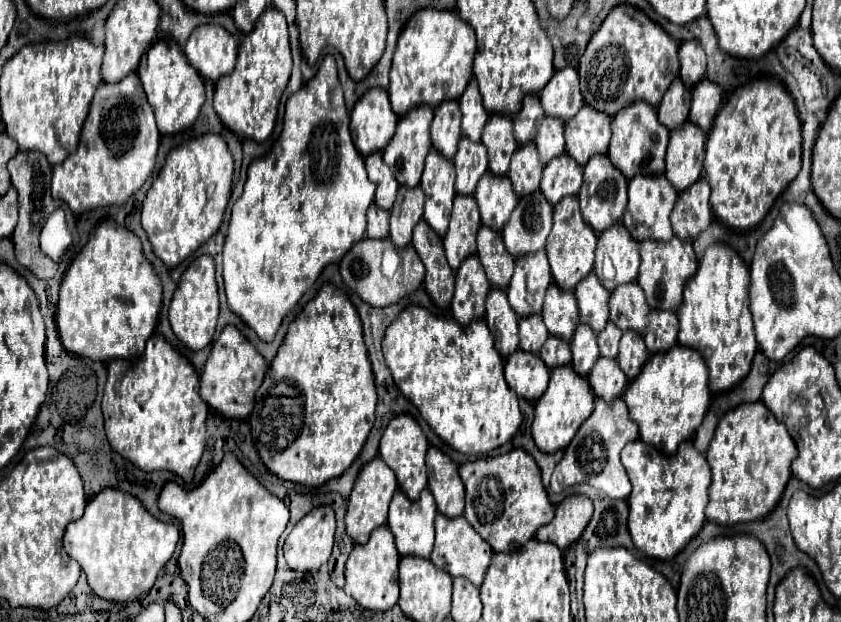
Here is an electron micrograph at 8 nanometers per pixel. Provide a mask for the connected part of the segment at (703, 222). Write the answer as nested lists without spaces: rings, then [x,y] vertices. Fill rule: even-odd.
[[[706,179],[696,181],[692,187],[678,195],[672,211],[672,229],[680,239],[694,241],[712,223],[712,209],[708,203],[710,185]]]

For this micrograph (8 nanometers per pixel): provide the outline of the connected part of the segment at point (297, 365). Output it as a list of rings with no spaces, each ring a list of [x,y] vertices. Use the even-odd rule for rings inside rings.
[[[322,285],[318,295],[306,303],[302,313],[290,323],[284,343],[274,357],[264,383],[256,391],[256,405],[248,417],[252,437],[264,465],[280,479],[318,487],[344,475],[360,455],[374,425],[376,413],[374,373],[362,343],[362,323],[352,301],[334,285]]]

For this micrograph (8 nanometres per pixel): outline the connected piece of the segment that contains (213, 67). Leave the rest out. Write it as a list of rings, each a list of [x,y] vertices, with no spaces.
[[[200,25],[192,31],[184,55],[208,81],[234,71],[236,39],[220,25]]]

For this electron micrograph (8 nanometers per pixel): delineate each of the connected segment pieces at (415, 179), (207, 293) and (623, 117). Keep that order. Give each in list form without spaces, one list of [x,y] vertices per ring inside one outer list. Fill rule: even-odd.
[[[414,107],[414,111],[408,111],[404,117],[400,117],[396,135],[392,137],[388,147],[382,151],[386,165],[394,171],[394,179],[398,179],[398,183],[404,187],[418,187],[418,183],[420,183],[424,159],[432,147],[432,141],[430,141],[432,115],[434,115],[434,109],[430,109],[430,107]]]
[[[210,255],[198,257],[182,275],[180,285],[172,297],[170,305],[170,325],[176,337],[194,351],[204,349],[212,343],[216,323],[218,323],[218,285],[214,277],[214,259]]]
[[[632,103],[612,119],[612,143],[608,157],[614,167],[632,179],[634,175],[660,175],[664,171],[664,155],[668,147],[668,129],[658,121],[658,113],[648,103]]]

